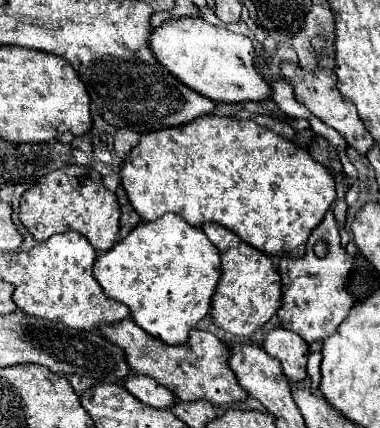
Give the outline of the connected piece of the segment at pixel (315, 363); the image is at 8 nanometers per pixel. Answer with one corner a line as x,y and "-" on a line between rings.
313,352
307,362
307,374
311,380
311,390
319,392
319,380
321,380
321,352

